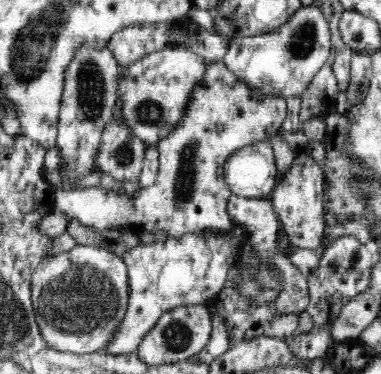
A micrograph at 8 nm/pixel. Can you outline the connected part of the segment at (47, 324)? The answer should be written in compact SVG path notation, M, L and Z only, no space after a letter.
M76 245L58 255L46 256L31 278L32 304L41 338L58 353L88 354L100 351L128 306L127 266L111 250Z

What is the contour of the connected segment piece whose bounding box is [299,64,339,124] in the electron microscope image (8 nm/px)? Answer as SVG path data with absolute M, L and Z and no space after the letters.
M326 64L316 73L308 88L301 94L301 109L299 121L316 120L316 116L322 112L323 108L330 108L336 104L339 88L337 78L332 68Z

